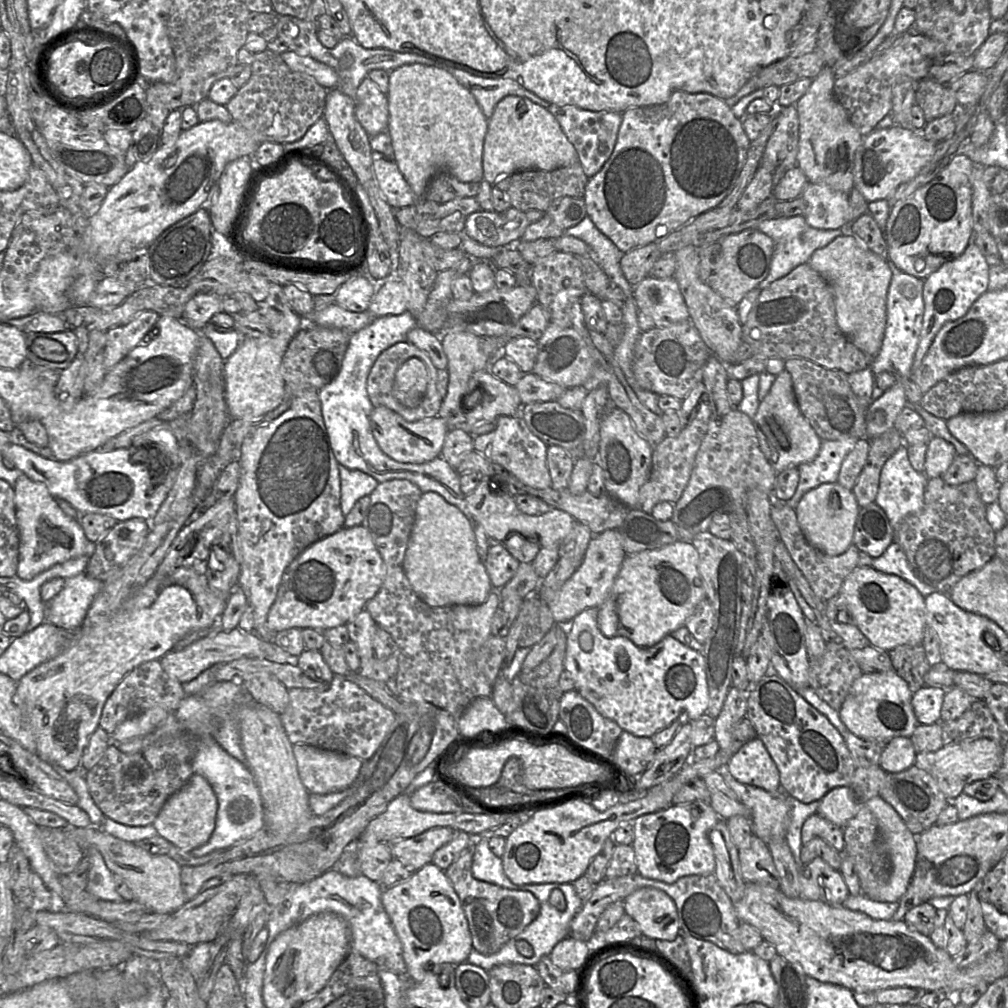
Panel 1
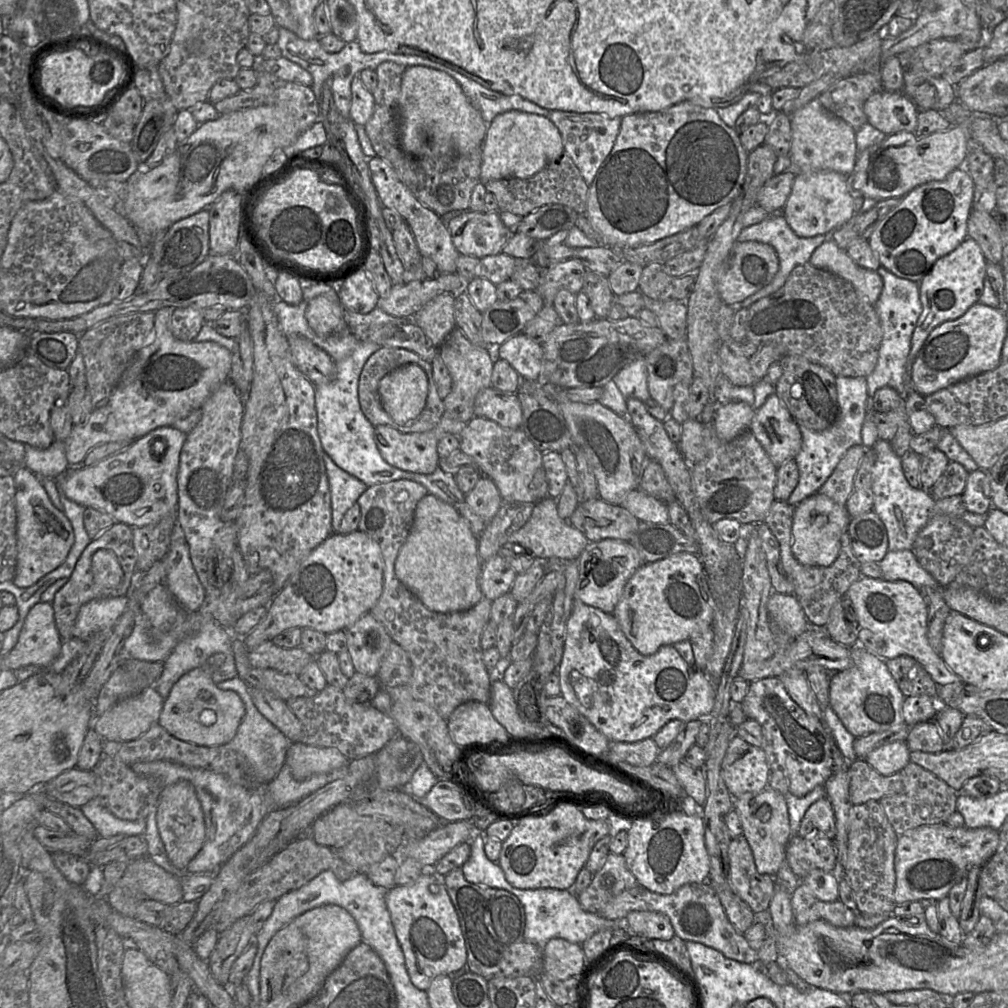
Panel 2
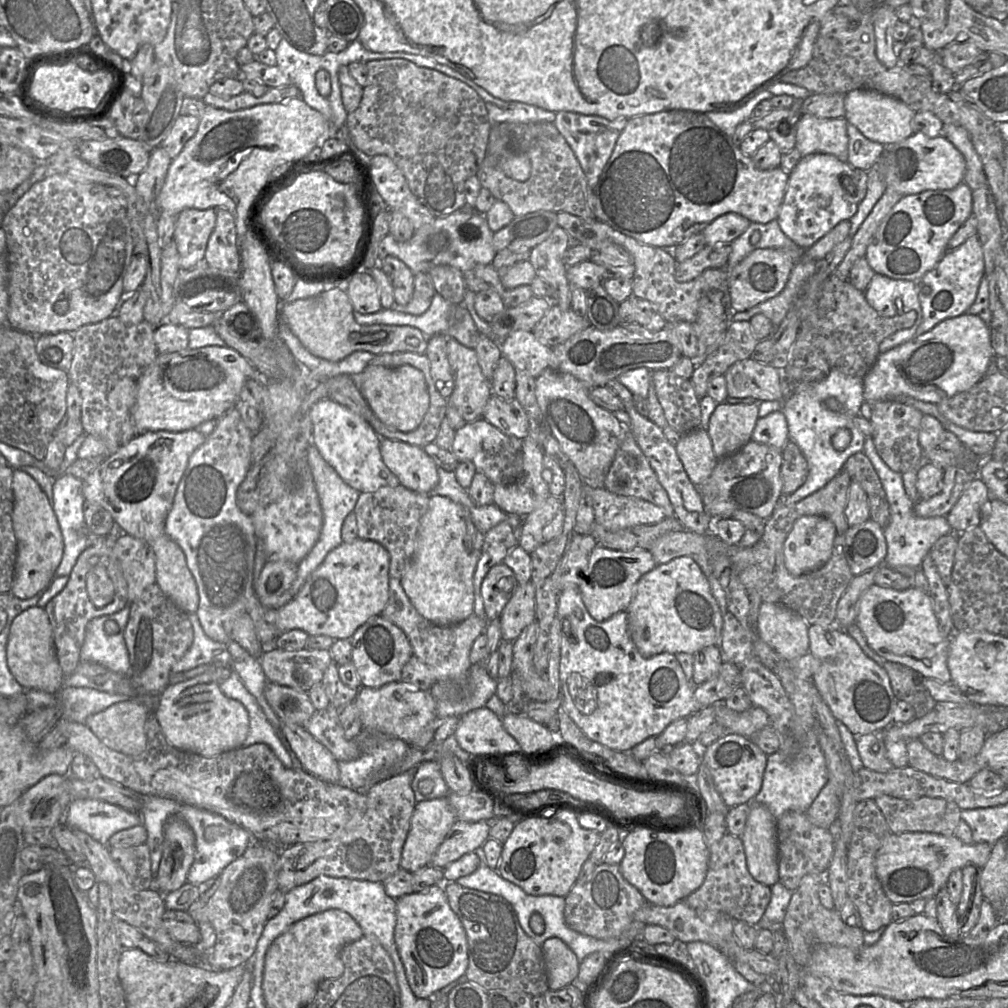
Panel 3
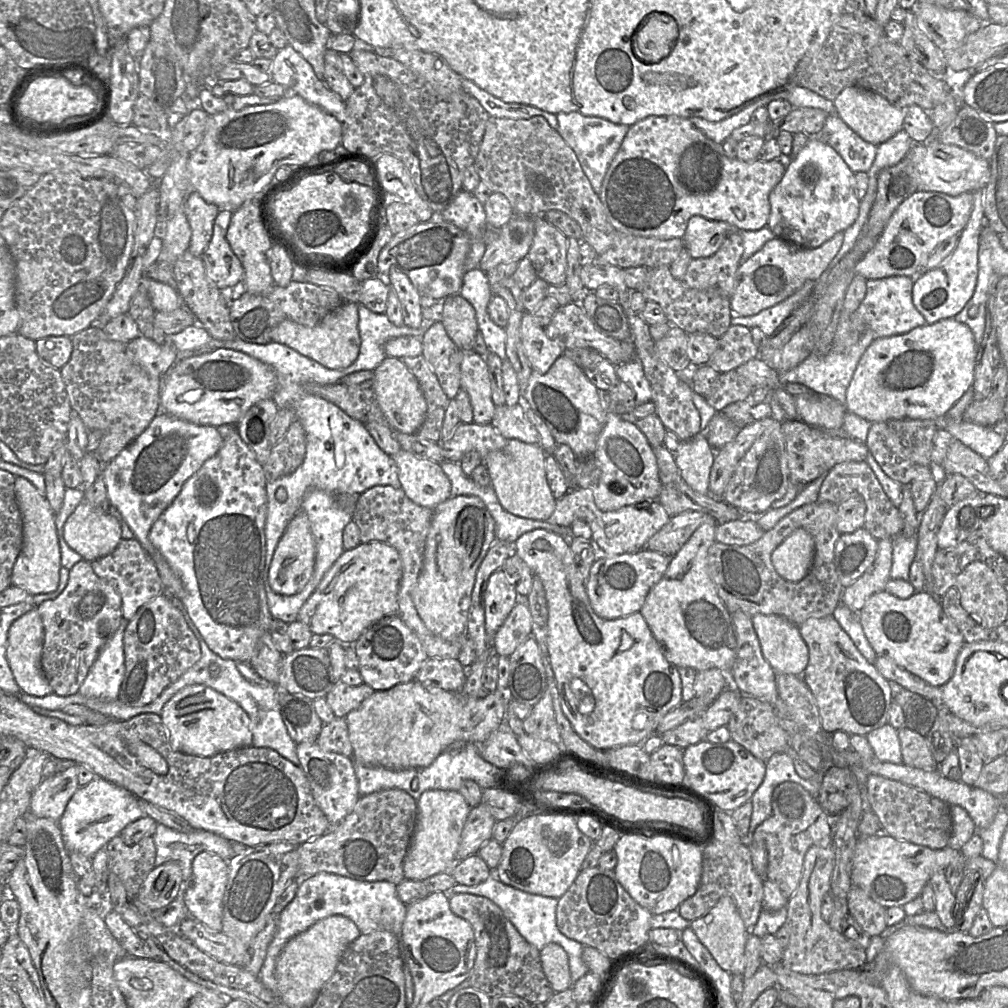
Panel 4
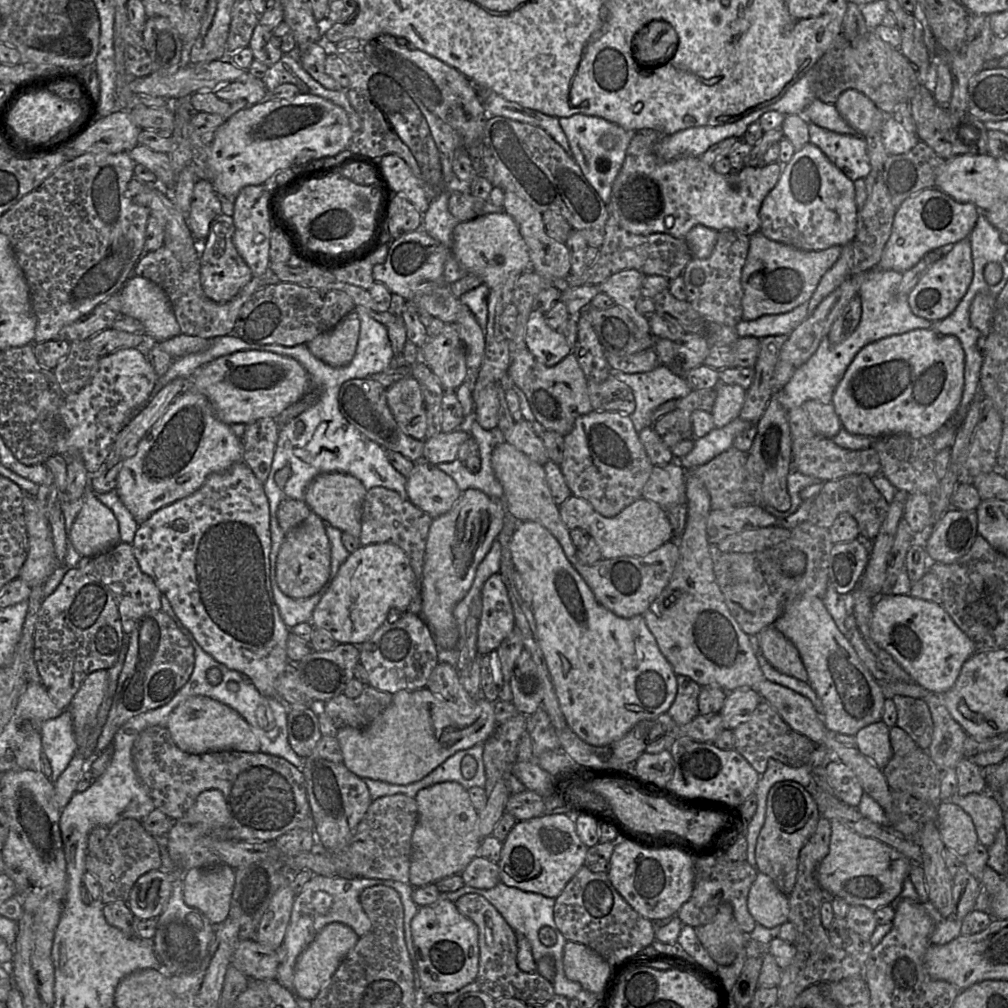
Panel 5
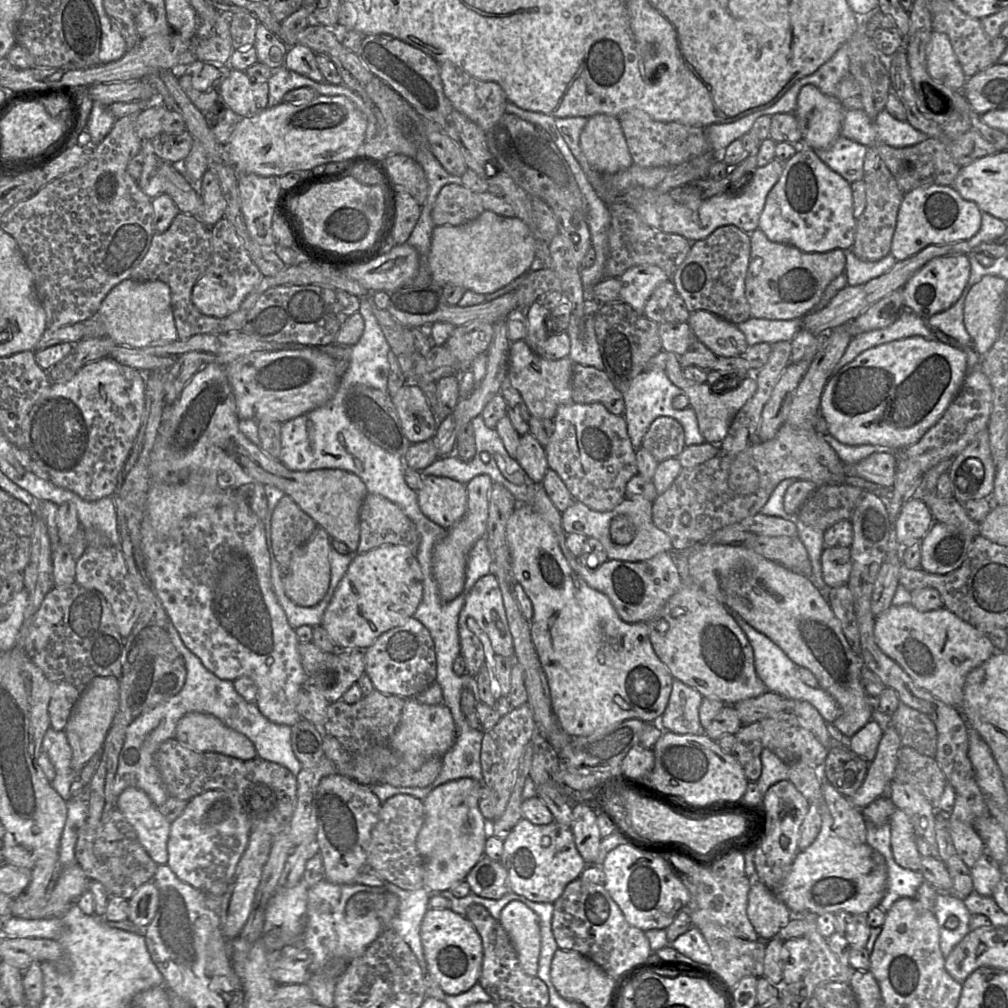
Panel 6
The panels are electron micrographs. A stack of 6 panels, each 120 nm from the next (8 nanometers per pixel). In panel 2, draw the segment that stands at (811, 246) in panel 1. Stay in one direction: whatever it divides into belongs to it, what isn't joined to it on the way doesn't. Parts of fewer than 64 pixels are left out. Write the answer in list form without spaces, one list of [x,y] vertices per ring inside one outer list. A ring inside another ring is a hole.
[[[772,214],[757,224],[743,228],[737,238],[737,241],[757,241],[772,246],[778,256],[779,268],[774,278],[768,285],[747,297],[738,305],[738,307],[749,308],[756,301],[771,295],[780,289],[784,285],[791,271],[798,265],[808,263],[815,249],[822,245],[822,243],[824,243],[826,240],[826,235],[817,235],[807,238],[799,237],[791,229],[782,214]]]

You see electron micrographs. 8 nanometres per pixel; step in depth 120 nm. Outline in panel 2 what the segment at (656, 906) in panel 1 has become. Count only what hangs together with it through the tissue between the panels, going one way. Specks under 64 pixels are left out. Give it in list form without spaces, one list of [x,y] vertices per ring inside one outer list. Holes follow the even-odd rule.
[[[631,911],[625,917],[629,932],[648,939],[670,940],[674,935],[669,918],[656,911]]]

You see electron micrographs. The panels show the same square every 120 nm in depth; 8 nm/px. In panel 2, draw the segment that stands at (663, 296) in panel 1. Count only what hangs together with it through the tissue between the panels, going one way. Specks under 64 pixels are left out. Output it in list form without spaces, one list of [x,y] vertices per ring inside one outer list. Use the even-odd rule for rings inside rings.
[[[644,296],[644,308],[652,311],[658,327],[668,339],[687,340],[687,302],[679,300],[660,301]]]

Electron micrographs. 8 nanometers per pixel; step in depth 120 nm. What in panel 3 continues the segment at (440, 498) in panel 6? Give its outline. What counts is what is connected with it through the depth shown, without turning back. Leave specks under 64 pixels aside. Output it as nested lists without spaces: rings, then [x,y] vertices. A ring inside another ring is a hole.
[[[381,438],[380,453],[385,465],[406,488],[431,494],[437,486],[438,467],[422,447]]]

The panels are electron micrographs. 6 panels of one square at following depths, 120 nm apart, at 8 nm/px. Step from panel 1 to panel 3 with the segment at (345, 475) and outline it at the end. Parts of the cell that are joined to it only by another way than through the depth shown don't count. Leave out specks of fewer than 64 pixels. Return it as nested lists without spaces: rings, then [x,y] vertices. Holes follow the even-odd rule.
[[[310,443],[308,447],[308,464],[311,469],[314,484],[318,493],[323,512],[323,525],[321,534],[307,556],[297,565],[297,576],[291,587],[277,600],[273,609],[278,610],[289,601],[291,601],[305,584],[309,576],[323,562],[327,554],[334,548],[339,546],[342,540],[342,526],[345,518],[354,511],[356,503],[359,499],[360,492],[348,485],[321,456],[317,448]]]

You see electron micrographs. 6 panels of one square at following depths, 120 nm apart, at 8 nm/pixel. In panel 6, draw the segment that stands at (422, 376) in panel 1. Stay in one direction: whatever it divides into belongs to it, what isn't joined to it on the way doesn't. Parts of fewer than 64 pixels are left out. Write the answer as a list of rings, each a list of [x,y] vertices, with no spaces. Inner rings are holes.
[[[407,381],[391,400],[402,430],[411,444],[432,439],[437,431],[438,421],[419,386]]]

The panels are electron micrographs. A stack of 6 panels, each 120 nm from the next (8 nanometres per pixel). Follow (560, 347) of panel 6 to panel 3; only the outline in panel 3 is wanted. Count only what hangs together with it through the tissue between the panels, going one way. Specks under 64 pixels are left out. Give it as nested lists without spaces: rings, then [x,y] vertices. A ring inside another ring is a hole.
[[[517,330],[498,340],[503,357],[515,367],[537,378],[549,368],[552,347],[540,342],[532,331]]]

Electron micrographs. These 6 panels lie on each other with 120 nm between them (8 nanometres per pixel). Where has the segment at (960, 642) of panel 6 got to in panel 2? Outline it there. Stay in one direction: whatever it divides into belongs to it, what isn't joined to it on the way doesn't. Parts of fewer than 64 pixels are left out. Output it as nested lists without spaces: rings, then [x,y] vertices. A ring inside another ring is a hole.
[[[862,575],[854,582],[846,595],[850,598],[852,614],[858,621],[858,642],[880,658],[901,655],[917,660],[938,685],[961,682],[945,664],[940,653],[930,645],[927,636],[928,605],[920,591],[908,581],[886,581]]]

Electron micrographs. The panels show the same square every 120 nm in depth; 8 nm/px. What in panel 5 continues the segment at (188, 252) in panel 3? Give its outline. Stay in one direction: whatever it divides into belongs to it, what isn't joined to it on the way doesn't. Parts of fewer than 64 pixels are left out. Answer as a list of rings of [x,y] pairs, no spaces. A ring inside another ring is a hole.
[[[197,180],[186,215],[187,225],[197,242],[207,238],[212,221],[222,213],[222,199],[210,181]]]

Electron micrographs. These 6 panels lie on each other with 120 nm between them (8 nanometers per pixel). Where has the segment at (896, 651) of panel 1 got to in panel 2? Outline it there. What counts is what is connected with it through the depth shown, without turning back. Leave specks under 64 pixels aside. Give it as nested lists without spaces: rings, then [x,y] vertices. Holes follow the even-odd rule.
[[[901,655],[887,659],[885,663],[905,697],[918,695],[936,697],[936,683],[914,658]]]

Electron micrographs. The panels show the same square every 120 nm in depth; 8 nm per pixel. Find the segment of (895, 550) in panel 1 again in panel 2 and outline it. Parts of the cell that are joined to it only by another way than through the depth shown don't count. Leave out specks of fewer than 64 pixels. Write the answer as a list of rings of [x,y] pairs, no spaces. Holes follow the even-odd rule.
[[[911,550],[888,551],[879,562],[886,581],[908,581],[918,590],[928,586],[933,590],[940,584],[918,562]]]

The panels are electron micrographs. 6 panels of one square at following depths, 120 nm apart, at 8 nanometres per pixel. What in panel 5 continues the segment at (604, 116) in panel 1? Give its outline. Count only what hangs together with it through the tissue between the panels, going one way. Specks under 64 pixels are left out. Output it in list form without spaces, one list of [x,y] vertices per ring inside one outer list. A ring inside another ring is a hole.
[[[573,114],[569,117],[558,117],[575,161],[598,196],[606,204],[609,203],[612,185],[624,162],[627,146],[636,131],[627,131],[620,125],[604,118],[585,114]],[[611,134],[617,138],[616,145],[607,149],[601,145],[601,137]]]

